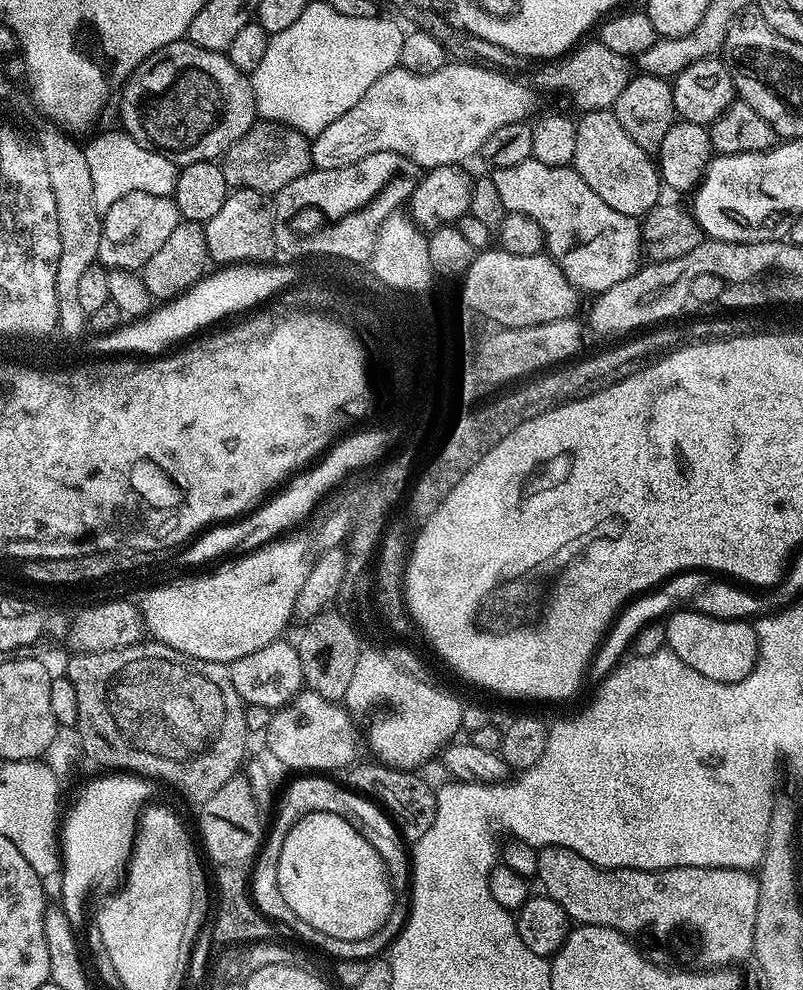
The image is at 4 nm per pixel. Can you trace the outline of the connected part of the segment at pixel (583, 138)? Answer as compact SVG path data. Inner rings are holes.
M607 108L594 110L583 113L576 120L576 145L572 164L578 175L586 182L586 186L590 186L590 190L594 190L594 194L598 194L598 198L602 198L606 206L618 210L618 214L643 218L652 207L661 203L662 181L657 165L650 153L642 146L638 146L638 142L634 142L634 138L626 134L626 130L622 130L622 122L618 122L615 111Z

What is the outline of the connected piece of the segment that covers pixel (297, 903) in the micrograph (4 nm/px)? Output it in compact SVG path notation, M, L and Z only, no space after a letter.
M315 812L292 825L278 858L278 890L294 914L323 934L335 938L366 940L381 931L392 916L392 884L380 852L351 820L333 812Z

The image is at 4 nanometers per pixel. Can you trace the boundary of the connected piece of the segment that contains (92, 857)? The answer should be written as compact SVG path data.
M114 772L111 774L104 774L102 778L96 778L90 781L80 792L76 798L76 802L72 809L68 812L65 811L61 826L60 826L60 836L62 839L62 877L64 876L64 881L60 884L60 896L64 901L62 901L62 907L66 918L73 926L80 926L80 923L84 920L84 907L88 904L88 895L91 894L92 888L112 888L108 890L116 890L121 887L122 881L126 876L126 869L128 866L128 861L132 859L132 845L136 843L136 830L139 825L139 816L143 812L145 806L147 805L146 800L150 799L152 796L153 785L149 783L147 779L139 777L131 773L121 773Z

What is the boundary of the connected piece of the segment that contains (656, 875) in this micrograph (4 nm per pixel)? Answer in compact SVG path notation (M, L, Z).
M542 848L536 853L536 876L542 887L543 895L548 896L568 915L569 921L577 925L593 924L603 928L616 928L619 932L631 934L633 937L641 936L646 943L652 944L656 952L677 960L677 965L687 966L692 970L718 970L723 966L732 966L735 960L749 959L752 956L752 943L754 942L754 914L758 914L758 890L761 886L759 879L752 877L751 871L742 868L703 868L702 866L682 866L681 868L663 868L657 872L647 872L637 868L600 868L594 862L582 858L582 854L574 854L574 850L565 848Z

